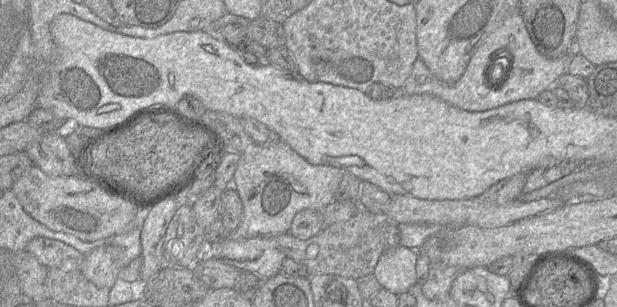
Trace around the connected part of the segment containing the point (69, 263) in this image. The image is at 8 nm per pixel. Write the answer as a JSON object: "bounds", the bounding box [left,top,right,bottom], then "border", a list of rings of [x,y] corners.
{"bounds":[25,237,84,270],"border":[[[44,237],[31,240],[25,250],[48,269],[80,270],[84,259],[84,255],[71,246]]]}

